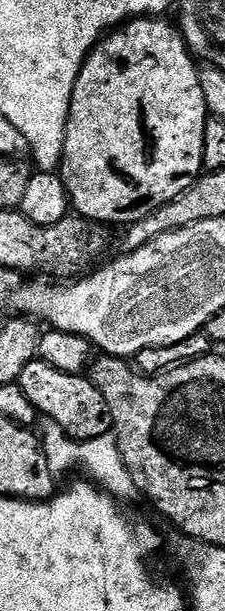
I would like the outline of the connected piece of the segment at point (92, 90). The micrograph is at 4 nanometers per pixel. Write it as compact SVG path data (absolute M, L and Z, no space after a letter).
M142 17L120 24L116 30L102 38L79 69L79 77L71 93L71 109L65 130L65 157L61 160L59 174L69 194L72 210L86 221L106 225L114 225L113 223L128 225L139 221L147 217L147 213L155 213L155 209L179 197L179 193L186 191L203 174L203 129L207 118L207 108L203 97L201 73L180 30L174 24L172 27L167 20L168 18L165 17Z

